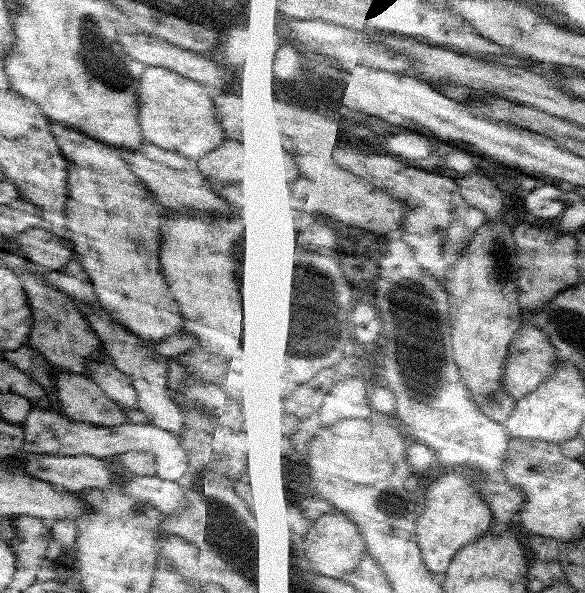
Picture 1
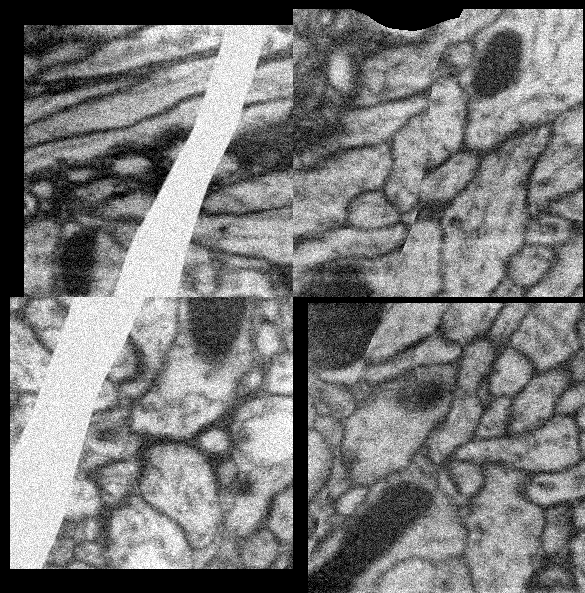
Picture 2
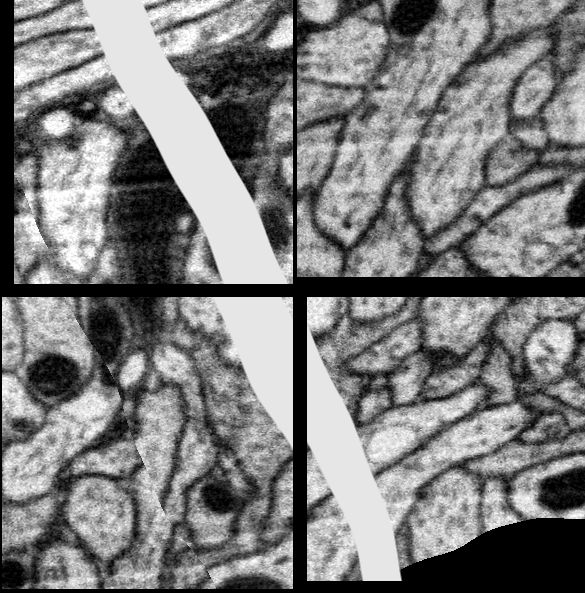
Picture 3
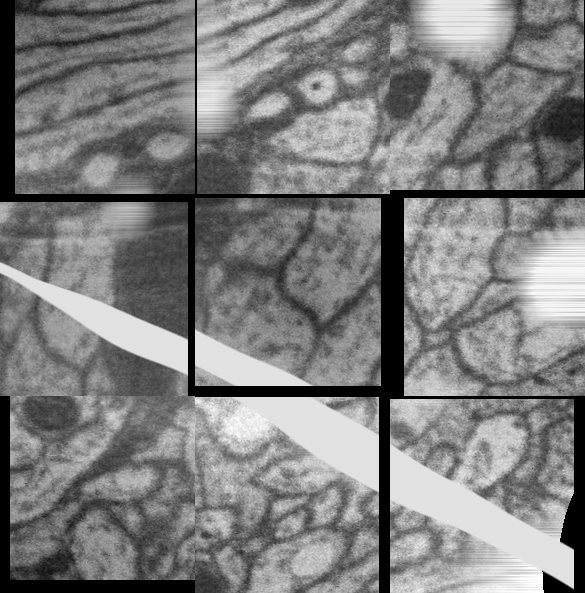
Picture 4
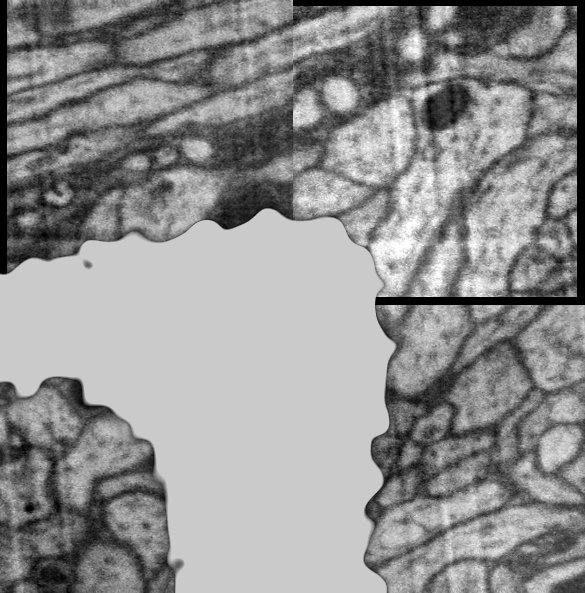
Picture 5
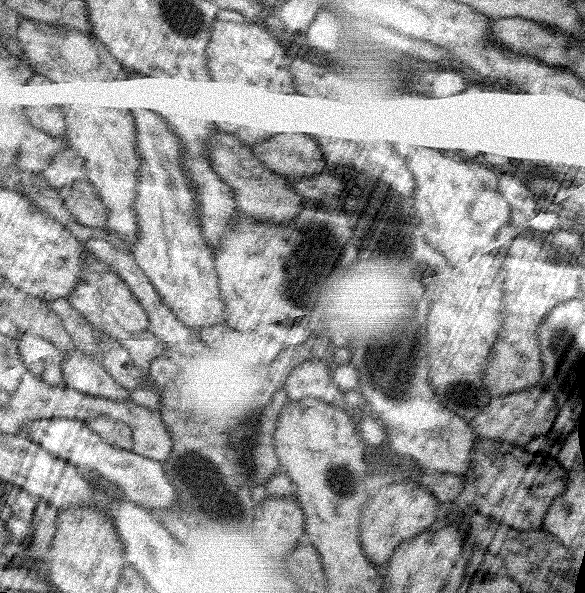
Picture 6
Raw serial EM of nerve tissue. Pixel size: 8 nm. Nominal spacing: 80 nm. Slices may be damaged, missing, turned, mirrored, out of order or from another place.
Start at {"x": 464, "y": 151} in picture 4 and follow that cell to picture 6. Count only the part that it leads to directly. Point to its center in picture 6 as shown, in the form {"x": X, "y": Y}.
{"x": 32, "y": 4}

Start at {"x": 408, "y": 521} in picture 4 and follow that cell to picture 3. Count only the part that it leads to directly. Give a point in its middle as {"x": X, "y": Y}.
{"x": 498, "y": 374}

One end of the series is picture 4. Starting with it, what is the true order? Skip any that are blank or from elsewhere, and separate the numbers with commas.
4, 3, 5, 6, 1, 2

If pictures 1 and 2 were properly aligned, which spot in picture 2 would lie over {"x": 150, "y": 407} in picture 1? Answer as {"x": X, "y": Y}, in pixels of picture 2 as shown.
{"x": 461, "y": 422}

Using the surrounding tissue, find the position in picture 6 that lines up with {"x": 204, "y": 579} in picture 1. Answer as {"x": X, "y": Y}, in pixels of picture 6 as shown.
{"x": 177, "y": 533}

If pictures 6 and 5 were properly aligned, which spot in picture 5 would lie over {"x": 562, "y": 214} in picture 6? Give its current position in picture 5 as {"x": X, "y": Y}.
{"x": 33, "y": 187}

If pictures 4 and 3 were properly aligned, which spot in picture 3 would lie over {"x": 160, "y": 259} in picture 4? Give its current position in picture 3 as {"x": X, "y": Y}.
{"x": 140, "y": 214}

